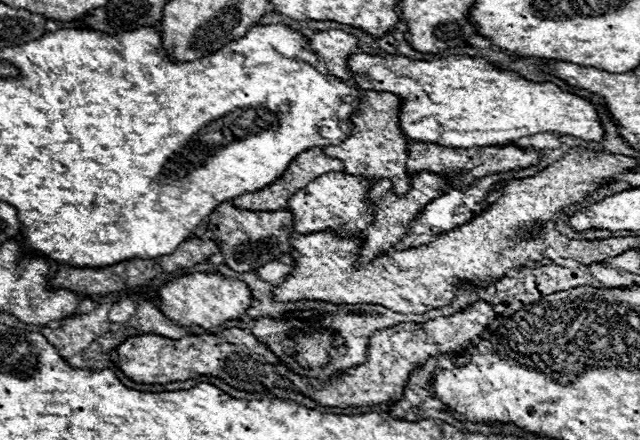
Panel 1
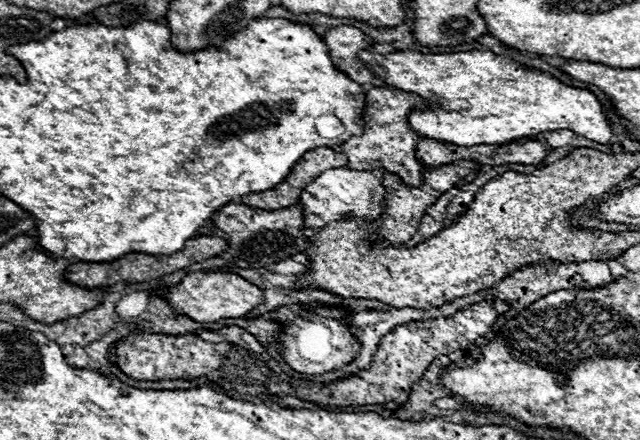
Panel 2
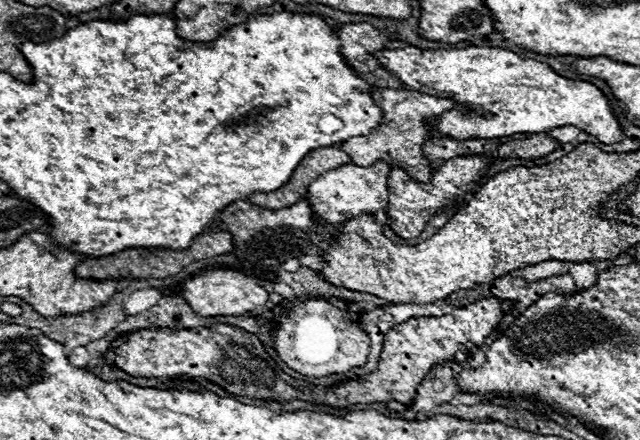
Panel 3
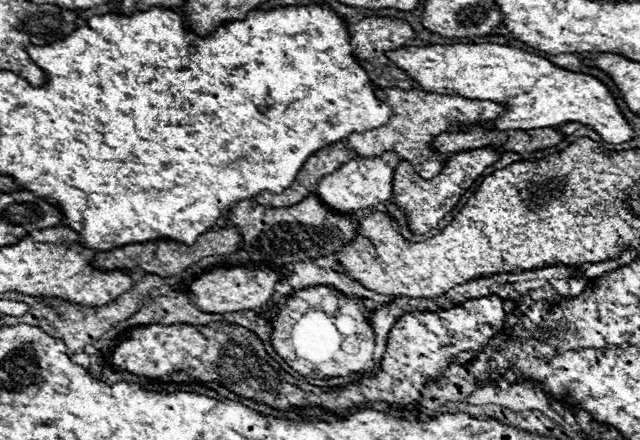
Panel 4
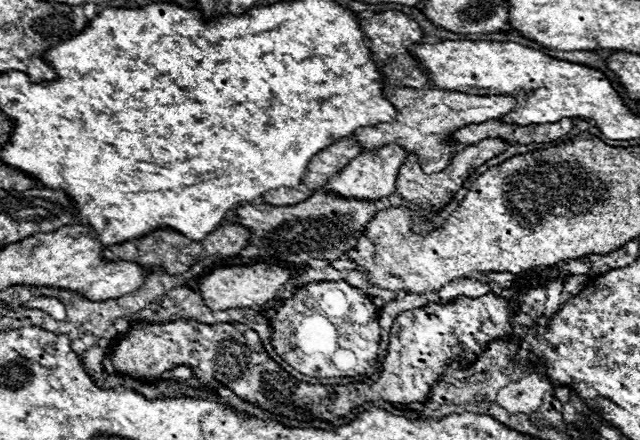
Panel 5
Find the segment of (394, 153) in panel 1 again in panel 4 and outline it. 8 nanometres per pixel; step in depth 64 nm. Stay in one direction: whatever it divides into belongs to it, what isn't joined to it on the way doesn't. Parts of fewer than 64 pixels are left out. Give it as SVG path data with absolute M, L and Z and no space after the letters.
M376 88L376 98L386 102L392 110L390 122L382 128L368 130L364 134L354 134L346 140L348 150L354 150L360 158L374 158L382 156L384 152L392 150L400 156L400 160L406 160L412 164L418 176L424 180L430 180L434 174L438 174L444 166L444 158L438 156L438 152L430 152L428 144L432 138L440 136L442 132L448 132L456 122L482 122L482 120L494 120L502 108L494 102L474 102L466 100L462 96L442 96L442 94L430 94L422 90L398 90L398 88Z

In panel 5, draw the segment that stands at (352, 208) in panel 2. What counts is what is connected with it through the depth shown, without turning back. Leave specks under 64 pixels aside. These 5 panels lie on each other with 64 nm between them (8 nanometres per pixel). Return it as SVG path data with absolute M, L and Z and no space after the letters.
M390 144L386 148L380 148L378 152L362 152L360 156L356 156L354 160L350 160L350 164L346 164L346 168L342 168L342 172L330 176L330 182L326 182L326 190L334 196L342 196L342 198L356 198L356 200L380 200L384 196L394 194L394 184L396 184L396 176L400 166L406 160L406 152L402 152L402 148L398 148L396 144Z

